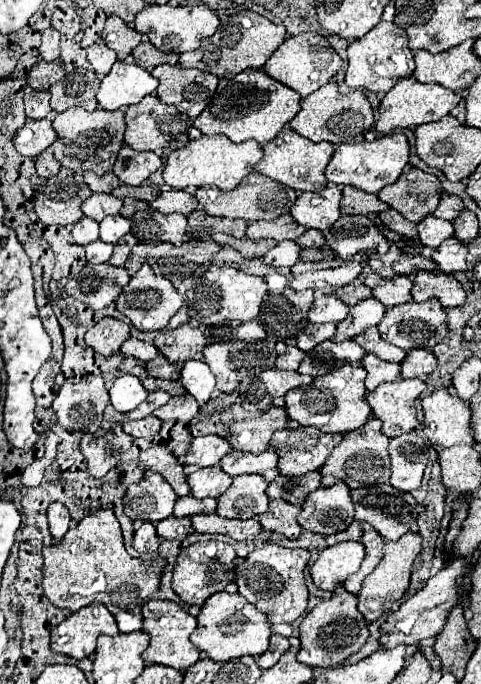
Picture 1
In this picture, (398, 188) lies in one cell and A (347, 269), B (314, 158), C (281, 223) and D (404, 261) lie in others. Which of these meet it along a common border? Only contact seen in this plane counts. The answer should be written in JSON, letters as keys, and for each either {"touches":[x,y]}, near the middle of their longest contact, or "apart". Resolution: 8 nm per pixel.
{"A":"apart","B":"apart","C":"apart","D":"apart"}

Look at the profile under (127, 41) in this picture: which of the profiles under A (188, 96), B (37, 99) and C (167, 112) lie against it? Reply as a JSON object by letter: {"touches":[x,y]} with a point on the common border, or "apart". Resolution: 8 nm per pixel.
{"A":"apart","B":"apart","C":"apart"}

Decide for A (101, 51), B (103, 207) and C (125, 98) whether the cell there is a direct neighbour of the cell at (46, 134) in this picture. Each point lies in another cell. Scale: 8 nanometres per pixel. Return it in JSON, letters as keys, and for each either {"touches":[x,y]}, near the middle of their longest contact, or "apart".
{"A":"apart","B":"apart","C":"apart"}

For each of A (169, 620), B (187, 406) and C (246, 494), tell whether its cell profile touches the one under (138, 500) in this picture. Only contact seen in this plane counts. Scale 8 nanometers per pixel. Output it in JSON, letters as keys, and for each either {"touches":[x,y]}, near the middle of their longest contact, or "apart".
{"A":"apart","B":"apart","C":"apart"}

